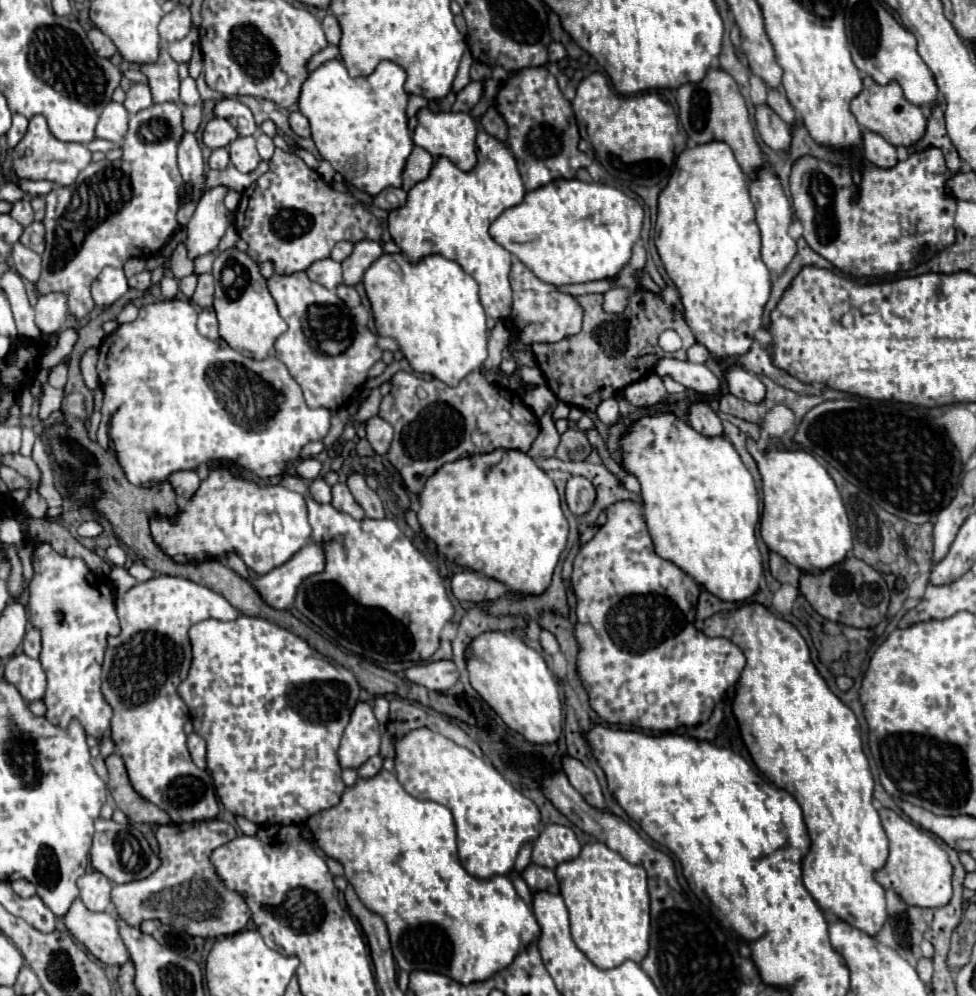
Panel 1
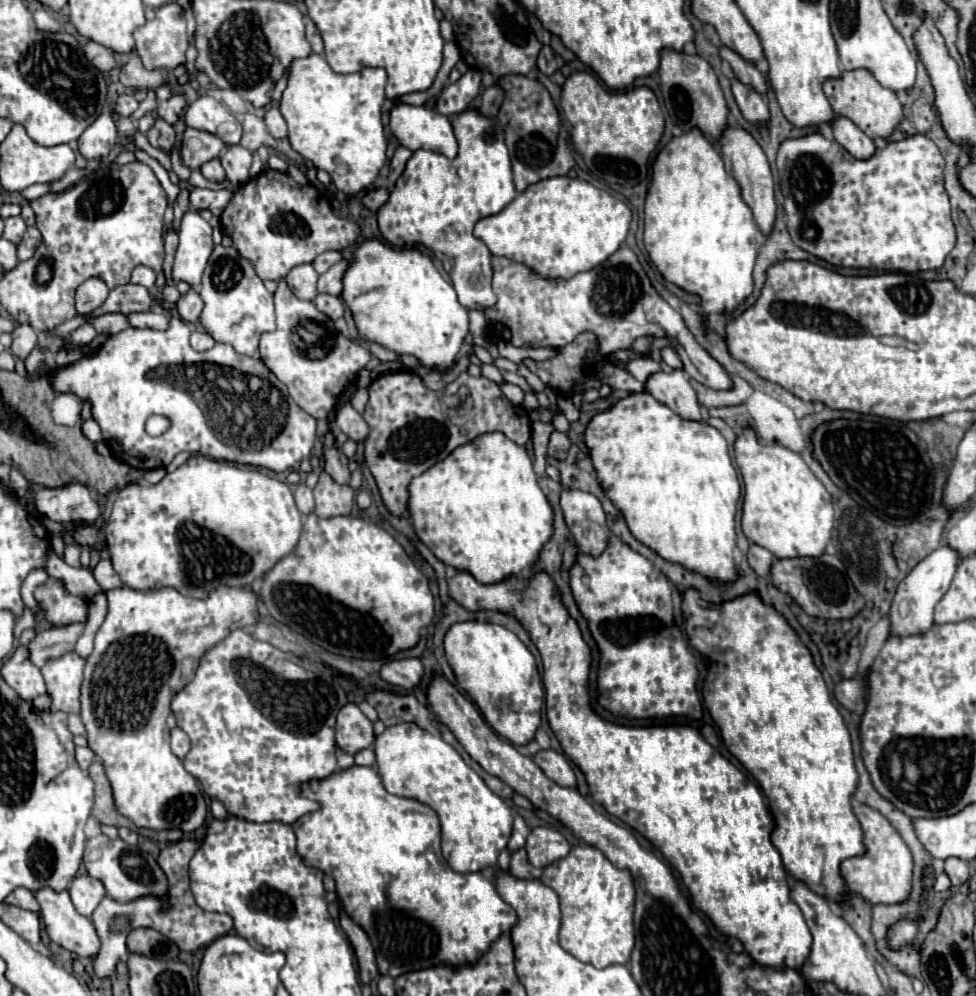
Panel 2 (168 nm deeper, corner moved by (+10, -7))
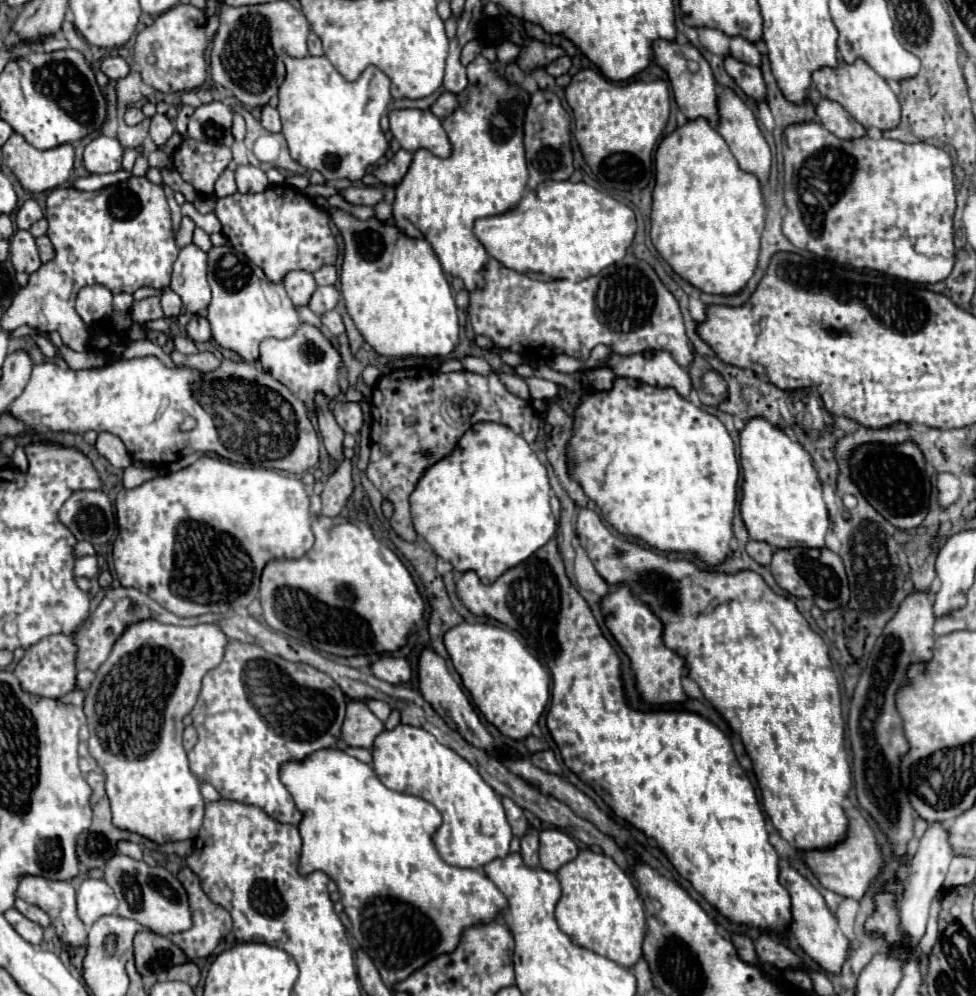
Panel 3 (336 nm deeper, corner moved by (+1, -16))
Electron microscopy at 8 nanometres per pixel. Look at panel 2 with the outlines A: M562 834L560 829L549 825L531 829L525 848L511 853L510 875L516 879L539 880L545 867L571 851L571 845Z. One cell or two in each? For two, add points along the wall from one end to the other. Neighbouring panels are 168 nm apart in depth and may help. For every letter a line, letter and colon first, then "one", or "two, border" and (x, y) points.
A: two, border (525, 847), (528, 861), (542, 869)

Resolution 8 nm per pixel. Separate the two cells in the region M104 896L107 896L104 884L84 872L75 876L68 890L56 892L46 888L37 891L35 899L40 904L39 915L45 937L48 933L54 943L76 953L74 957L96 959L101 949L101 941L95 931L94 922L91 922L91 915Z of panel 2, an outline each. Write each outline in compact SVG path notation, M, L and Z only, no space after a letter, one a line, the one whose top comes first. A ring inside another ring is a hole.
M80 872L75 876L69 886L68 893L76 912L89 918L91 918L102 898L107 896L104 884L99 879L90 877L84 872Z
M48 888L40 889L36 892L35 899L40 904L39 915L41 915L45 937L48 933L48 937L54 943L58 943L60 947L76 953L74 957L96 959L101 949L101 941L98 932L95 931L94 922L91 922L91 918L84 917L84 915L76 912L68 890L56 892Z

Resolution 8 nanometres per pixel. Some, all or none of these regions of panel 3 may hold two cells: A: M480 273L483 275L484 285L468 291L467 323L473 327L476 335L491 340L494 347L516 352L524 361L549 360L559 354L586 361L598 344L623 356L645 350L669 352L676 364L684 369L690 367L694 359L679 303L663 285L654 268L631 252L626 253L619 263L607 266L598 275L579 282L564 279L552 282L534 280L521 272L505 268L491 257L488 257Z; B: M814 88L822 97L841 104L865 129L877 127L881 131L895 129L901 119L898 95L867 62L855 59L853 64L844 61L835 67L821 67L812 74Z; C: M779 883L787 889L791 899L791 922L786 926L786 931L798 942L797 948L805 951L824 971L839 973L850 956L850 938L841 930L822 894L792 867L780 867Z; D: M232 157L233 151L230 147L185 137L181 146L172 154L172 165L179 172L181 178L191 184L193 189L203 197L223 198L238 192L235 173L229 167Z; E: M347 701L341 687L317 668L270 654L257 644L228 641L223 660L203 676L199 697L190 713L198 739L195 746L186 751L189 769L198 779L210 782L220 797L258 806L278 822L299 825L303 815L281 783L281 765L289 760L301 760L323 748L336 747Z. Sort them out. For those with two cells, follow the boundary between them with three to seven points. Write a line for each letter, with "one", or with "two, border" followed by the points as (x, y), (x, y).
A: one
B: one
C: one
D: two, border (228, 167), (218, 176), (214, 183), (213, 195), (215, 197)
E: one

